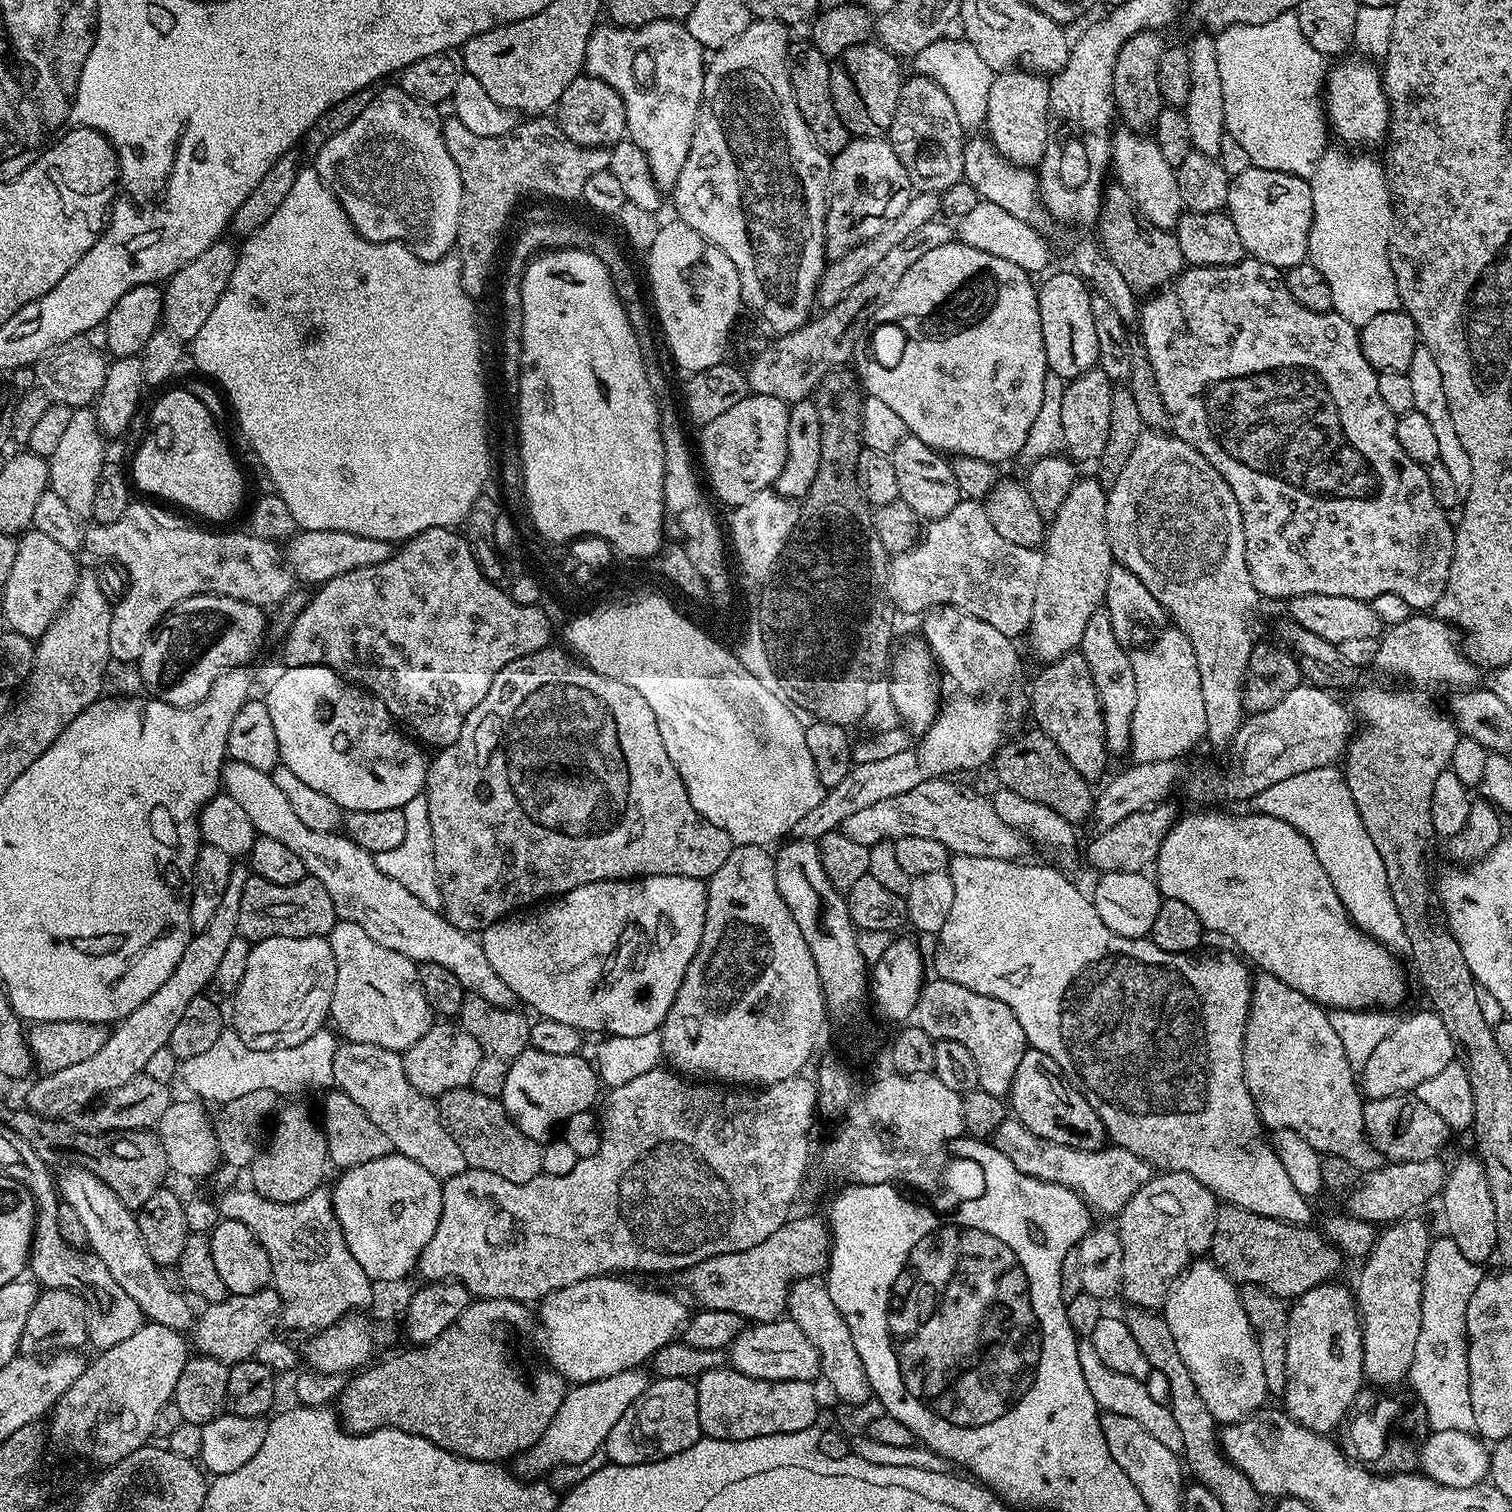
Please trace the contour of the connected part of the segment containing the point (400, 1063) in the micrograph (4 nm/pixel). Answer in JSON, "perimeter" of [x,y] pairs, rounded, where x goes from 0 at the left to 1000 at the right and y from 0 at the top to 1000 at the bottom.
{"perimeter":[[[226,690],[221,697],[221,717],[258,753],[264,764],[282,771],[289,780],[297,780],[310,773],[306,760],[291,739],[289,728],[272,721],[265,696],[247,690]]]}

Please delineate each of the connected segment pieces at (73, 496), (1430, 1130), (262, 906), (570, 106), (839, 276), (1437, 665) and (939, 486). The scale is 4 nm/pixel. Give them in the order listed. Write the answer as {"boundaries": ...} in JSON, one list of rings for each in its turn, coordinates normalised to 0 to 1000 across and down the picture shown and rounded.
{"boundaries":[[[[60,269],[50,271],[44,282],[42,288],[36,300],[31,302],[32,319],[33,324],[46,335],[46,337],[51,340],[60,339],[62,335],[62,324],[65,322],[65,313],[67,313],[67,308],[70,306],[69,302],[70,289],[66,285],[63,278],[63,272]]],[[[933,724],[920,725],[905,728],[902,731],[902,749],[918,769],[940,769],[943,766],[950,766],[958,754],[959,747],[948,737],[946,731]]],[[[165,579],[163,586],[160,586],[160,597],[157,597],[157,617],[165,623],[176,620],[205,620],[206,619],[216,620],[220,613],[224,610],[221,597],[216,591],[216,586],[206,579],[192,586],[184,586],[176,581]]],[[[384,49],[372,60],[366,72],[366,79],[372,89],[386,98],[404,98],[415,89],[414,83],[414,70],[410,63],[403,56],[396,52]]],[[[606,127],[604,128],[602,134],[599,134],[599,139],[597,139],[597,142],[594,142],[594,144],[591,144],[591,147],[589,147],[586,152],[583,152],[583,155],[578,155],[578,157],[575,157],[572,161],[565,163],[560,169],[551,171],[546,177],[542,188],[540,190],[540,201],[545,205],[554,202],[554,200],[557,200],[560,194],[562,194],[564,189],[567,187],[570,187],[570,181],[573,181],[575,176],[578,176],[589,165],[594,163],[594,160],[597,160],[602,155],[604,155],[604,152],[608,151],[610,148],[620,145],[622,142],[622,130],[620,128]]],[[[935,406],[930,411],[920,413],[912,421],[913,429],[910,433],[909,441],[915,444],[924,444],[926,447],[945,447],[952,452],[963,452],[966,456],[974,454],[980,447],[968,433],[964,425],[964,418],[957,410],[952,410],[949,406]]],[[[603,287],[598,288],[589,301],[591,306],[591,314],[594,315],[595,330],[602,335],[602,337],[604,337],[612,345],[620,344],[631,337],[636,326],[626,301],[612,295],[612,292]]]]}

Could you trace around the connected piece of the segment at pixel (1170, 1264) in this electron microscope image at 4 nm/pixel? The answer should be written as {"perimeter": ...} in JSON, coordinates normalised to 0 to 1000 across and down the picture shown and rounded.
{"perimeter":[[[781,775],[763,777],[746,793],[739,803],[739,814],[742,821],[741,854],[747,863],[769,866],[781,841],[801,826],[805,798],[806,792],[800,786]]]}

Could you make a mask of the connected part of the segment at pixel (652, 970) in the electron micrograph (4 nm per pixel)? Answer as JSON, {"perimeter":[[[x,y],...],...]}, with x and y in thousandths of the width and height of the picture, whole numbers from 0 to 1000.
{"perimeter":[[[427,579],[424,582],[419,581],[417,582],[390,583],[388,586],[382,586],[380,589],[377,589],[372,593],[368,593],[364,597],[352,602],[355,602],[355,603],[350,603],[347,604],[350,604],[350,606],[344,604],[334,606],[329,611],[321,614],[319,617],[319,624],[321,628],[321,634],[324,636],[324,639],[327,639],[327,644],[329,647],[332,647],[332,649],[335,649],[335,652],[337,652],[337,655],[341,659],[342,662],[346,663],[347,661],[353,669],[357,669],[354,671],[359,673],[366,674],[367,676],[373,676],[376,679],[383,680],[386,684],[390,684],[390,683],[402,683],[405,685],[430,684],[435,682],[438,677],[440,671],[448,657],[448,652],[451,652],[454,639],[456,639],[456,636],[464,623],[466,592],[466,583],[451,581],[450,579]]]}

